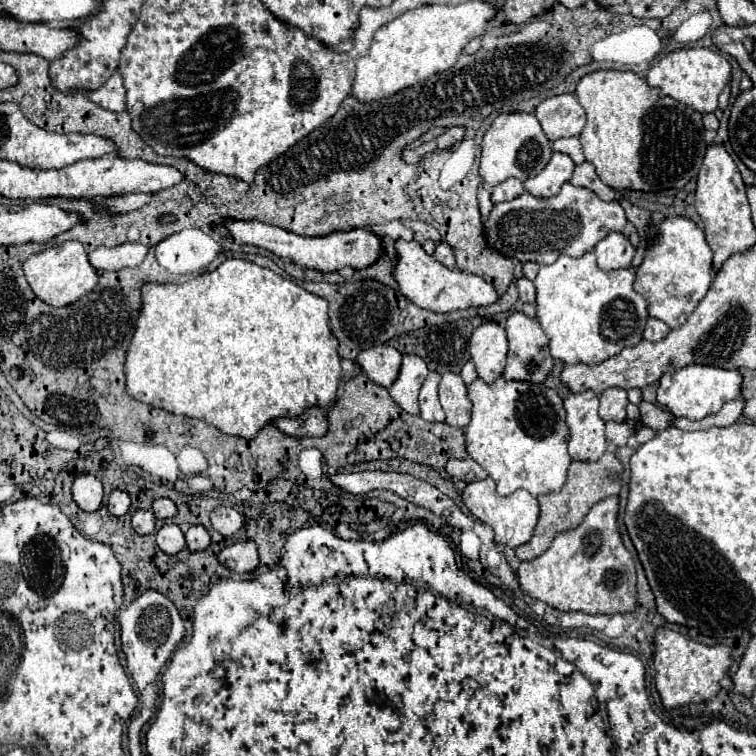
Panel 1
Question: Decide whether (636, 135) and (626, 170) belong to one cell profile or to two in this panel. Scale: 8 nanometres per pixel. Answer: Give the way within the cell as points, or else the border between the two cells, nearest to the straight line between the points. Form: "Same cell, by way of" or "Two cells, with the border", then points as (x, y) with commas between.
Same cell, by way of (635, 164)

